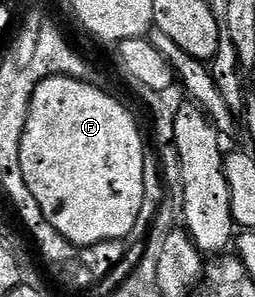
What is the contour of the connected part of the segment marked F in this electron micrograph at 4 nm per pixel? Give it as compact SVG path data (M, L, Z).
M52 74L45 77L33 90L29 118L25 122L25 134L21 138L21 174L25 178L25 186L29 186L29 194L33 194L33 198L40 204L41 213L52 224L57 236L67 244L76 244L76 249L79 250L110 240L126 241L139 220L139 211L143 208L143 195L147 192L147 156L143 153L143 136L139 133L134 118L127 113L127 108L121 101L114 100L109 93L102 92L93 85L94 83L86 80L74 80L72 76Z

